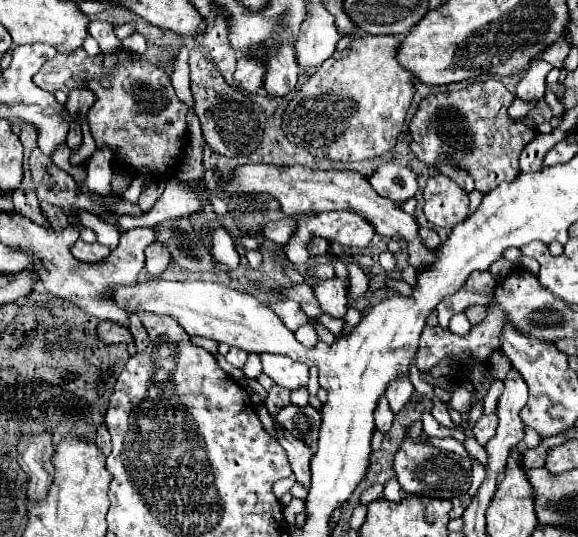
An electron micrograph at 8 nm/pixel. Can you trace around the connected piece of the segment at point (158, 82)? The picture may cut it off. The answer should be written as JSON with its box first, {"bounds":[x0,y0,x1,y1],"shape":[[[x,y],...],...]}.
{"bounds":[33,49,187,197],"shape":[[[77,49],[73,53],[57,53],[33,75],[33,83],[39,89],[49,93],[63,91],[65,95],[69,95],[73,89],[87,89],[95,95],[93,111],[87,111],[85,117],[87,117],[91,135],[95,137],[97,149],[109,147],[113,151],[111,189],[115,197],[121,197],[125,193],[125,189],[129,187],[135,175],[165,177],[169,169],[171,171],[177,169],[185,149],[185,139],[187,139],[187,123],[185,123],[187,105],[175,95],[169,73],[155,63],[149,63],[143,55],[135,55],[125,49],[119,49],[111,55],[97,55],[93,59],[83,49]]]}

